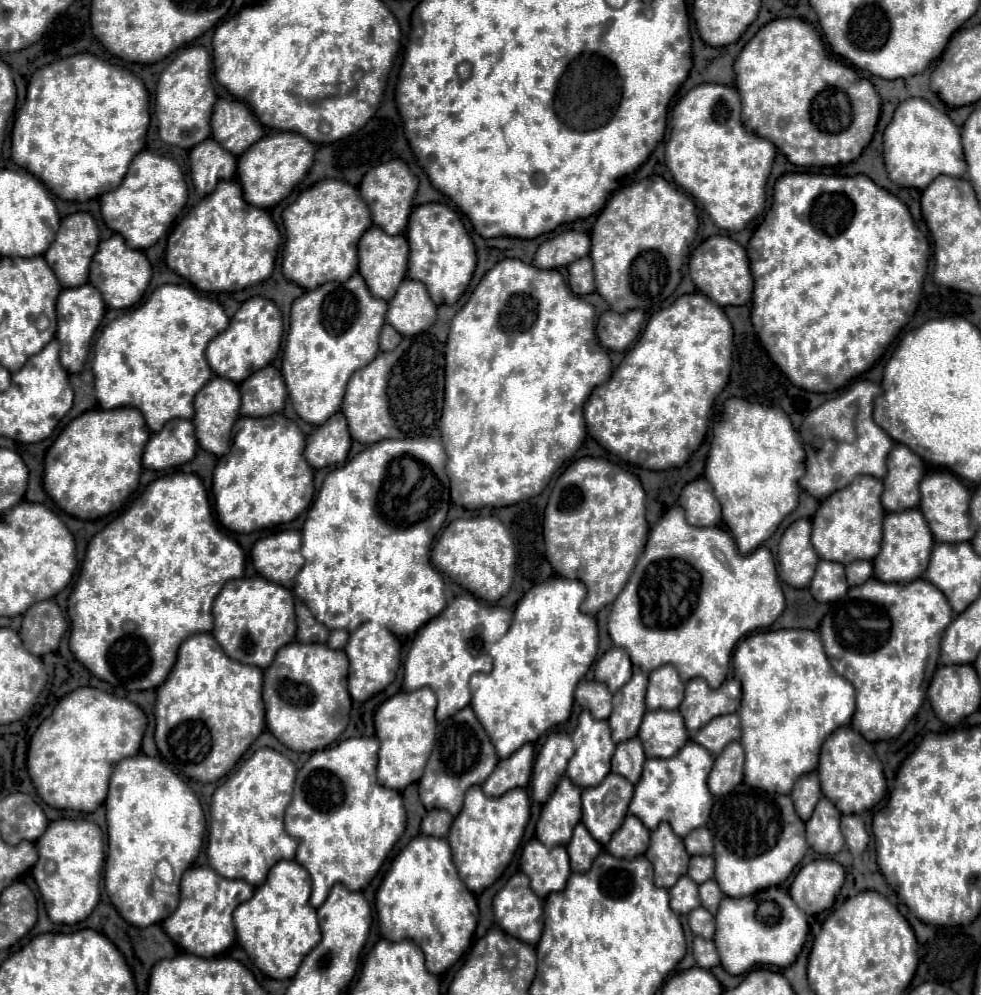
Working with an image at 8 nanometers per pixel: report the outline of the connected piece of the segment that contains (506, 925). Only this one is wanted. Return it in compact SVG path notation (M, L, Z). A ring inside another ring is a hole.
M523 873L513 875L493 899L493 913L499 927L523 943L537 945L543 931L543 903L531 891Z

